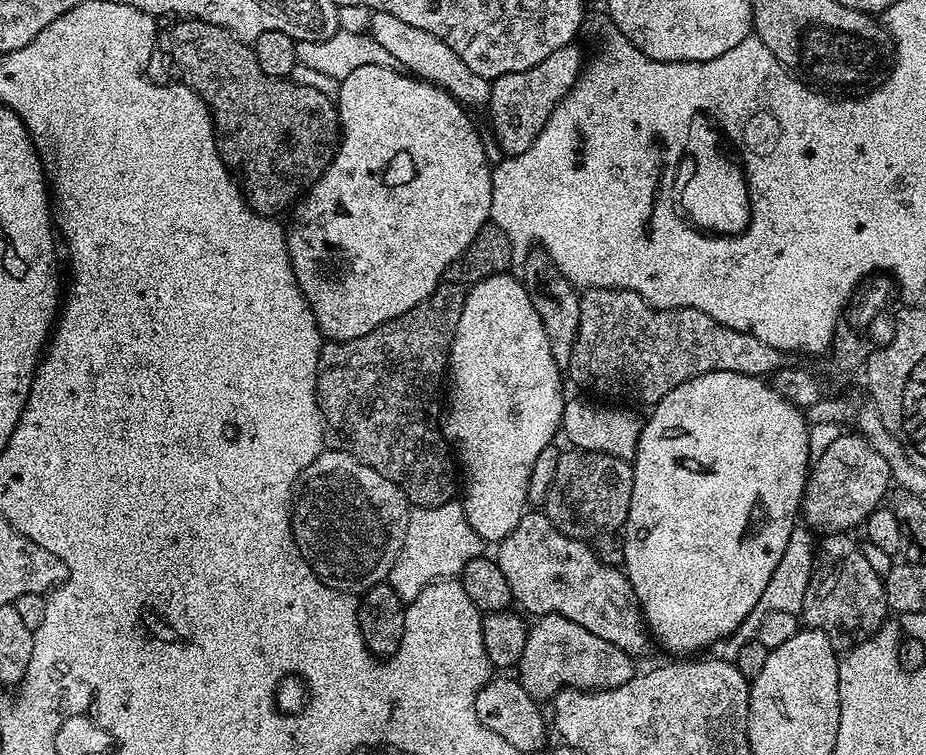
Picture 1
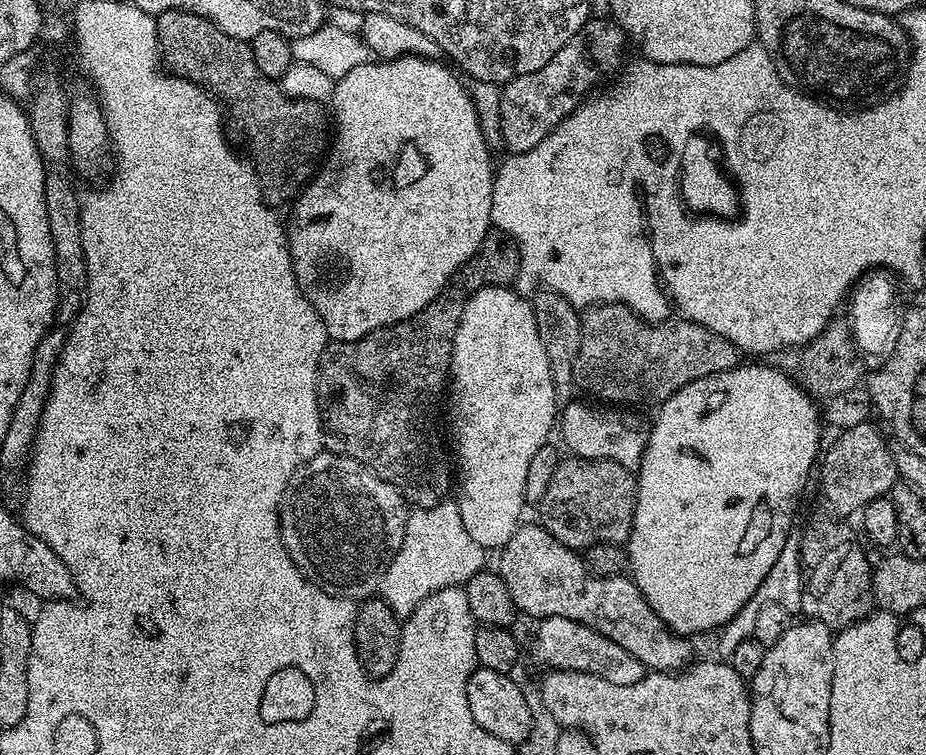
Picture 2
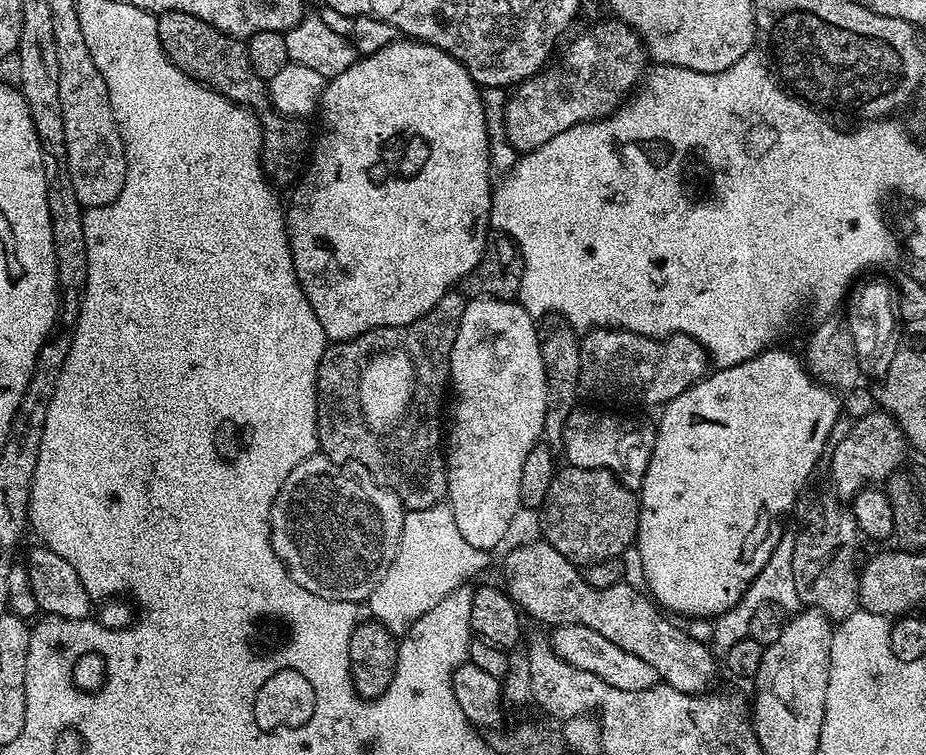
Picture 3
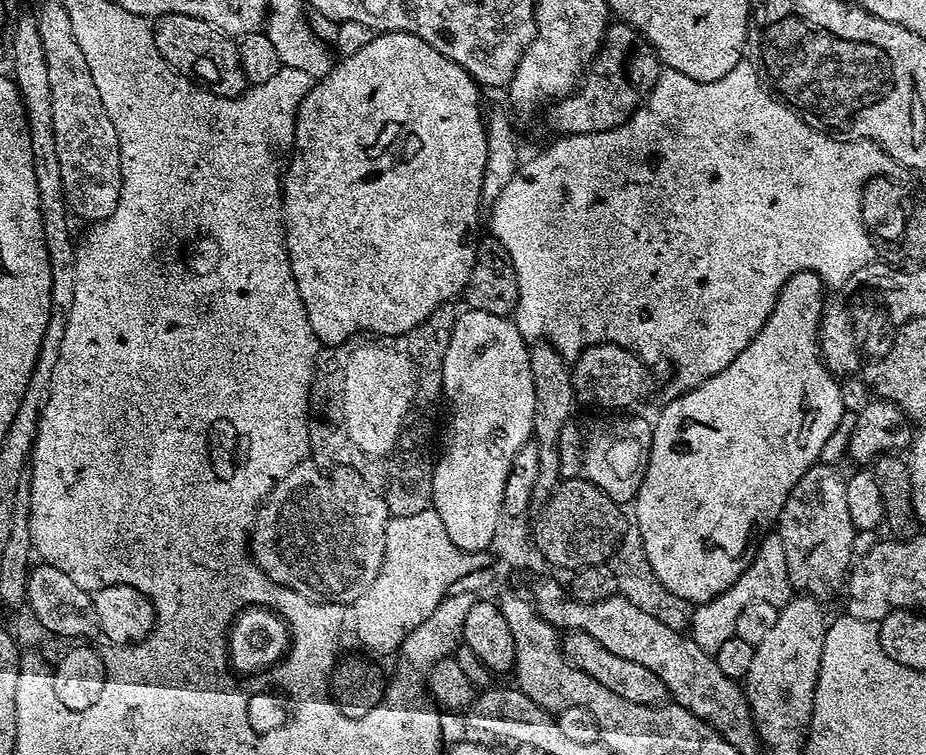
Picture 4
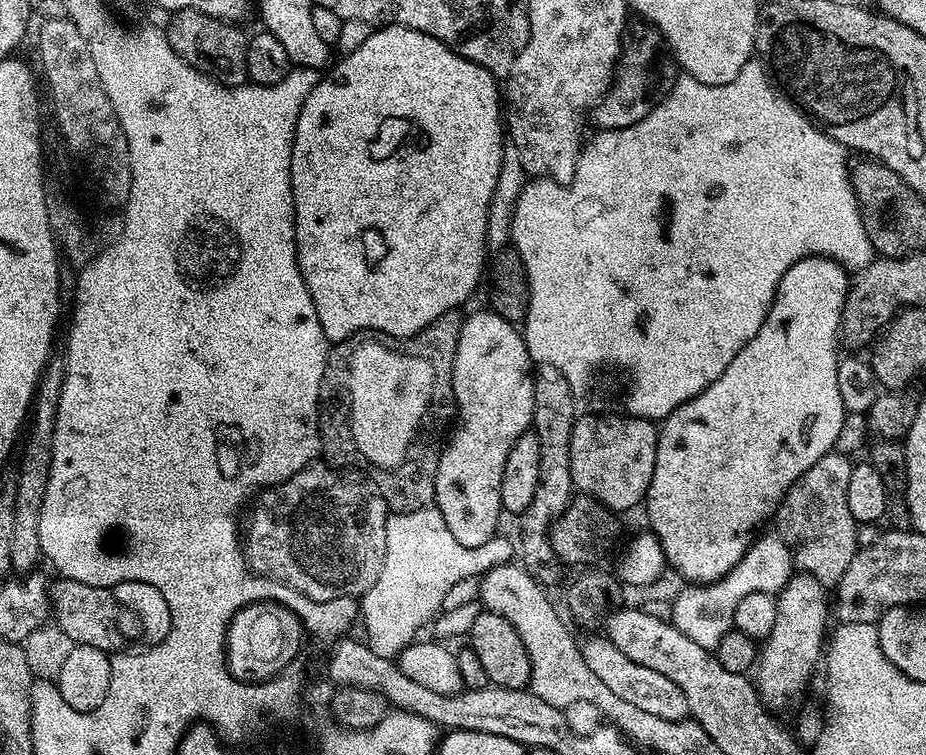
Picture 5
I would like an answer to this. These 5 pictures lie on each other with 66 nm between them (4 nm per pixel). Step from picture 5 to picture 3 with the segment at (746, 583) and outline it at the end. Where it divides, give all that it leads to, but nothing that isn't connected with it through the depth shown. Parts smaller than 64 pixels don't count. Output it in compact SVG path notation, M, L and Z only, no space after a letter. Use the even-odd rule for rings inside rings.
M785 529L780 536L778 546L774 554L770 554L770 562L762 566L758 578L744 591L744 597L740 599L734 607L728 612L723 612L720 616L715 617L715 628L710 648L717 657L723 658L730 650L730 646L736 645L737 642L749 639L748 631L750 630L750 618L754 618L754 610L763 604L777 604L782 606L785 613L795 614L801 611L802 605L798 586L794 586L794 538L796 533L793 529Z

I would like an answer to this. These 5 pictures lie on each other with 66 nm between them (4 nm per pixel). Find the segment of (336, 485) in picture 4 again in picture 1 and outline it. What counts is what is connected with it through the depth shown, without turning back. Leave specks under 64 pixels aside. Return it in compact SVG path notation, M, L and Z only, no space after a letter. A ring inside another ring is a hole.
M325 450L306 466L295 491L292 538L313 574L326 586L353 594L385 583L406 538L410 505L400 487L350 454Z

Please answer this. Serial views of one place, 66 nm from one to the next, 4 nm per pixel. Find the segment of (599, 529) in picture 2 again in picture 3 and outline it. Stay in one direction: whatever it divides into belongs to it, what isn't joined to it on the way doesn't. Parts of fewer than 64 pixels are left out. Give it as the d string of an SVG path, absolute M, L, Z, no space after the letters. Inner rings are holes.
M568 464L552 477L538 515L541 539L554 546L554 550L558 550L572 564L587 566L594 561L621 557L623 551L635 543L637 522L640 520L639 497L605 468L588 469Z

